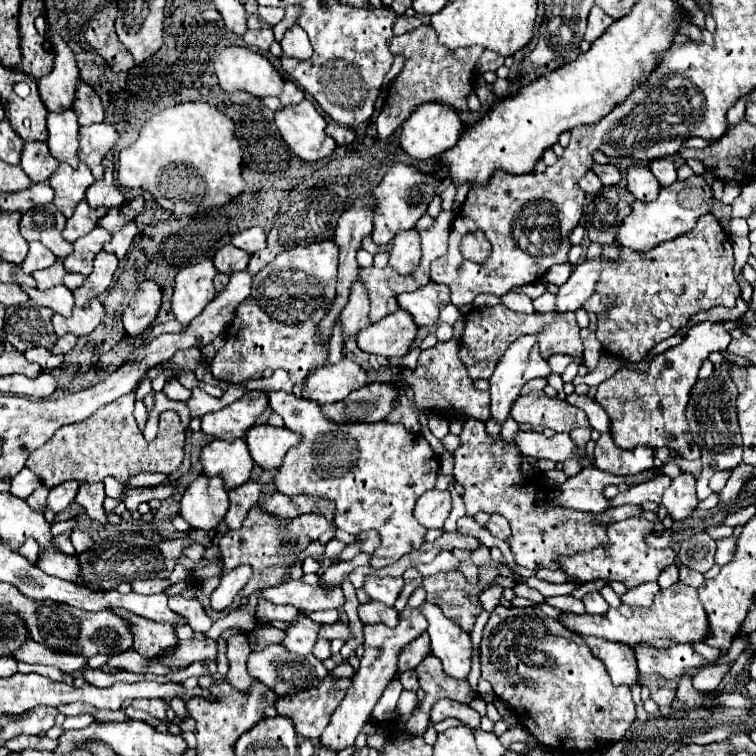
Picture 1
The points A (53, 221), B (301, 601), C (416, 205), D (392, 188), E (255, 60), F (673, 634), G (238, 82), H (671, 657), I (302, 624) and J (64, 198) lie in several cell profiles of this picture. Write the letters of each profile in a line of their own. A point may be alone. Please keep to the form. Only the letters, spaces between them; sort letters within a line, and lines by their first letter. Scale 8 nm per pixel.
A
B
C D
E G
F
H
I
J

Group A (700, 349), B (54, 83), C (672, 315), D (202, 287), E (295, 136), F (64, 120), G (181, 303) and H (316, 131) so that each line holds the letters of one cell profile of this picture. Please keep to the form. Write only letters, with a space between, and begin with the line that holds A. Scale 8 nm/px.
A
B
C
D G
E H
F

